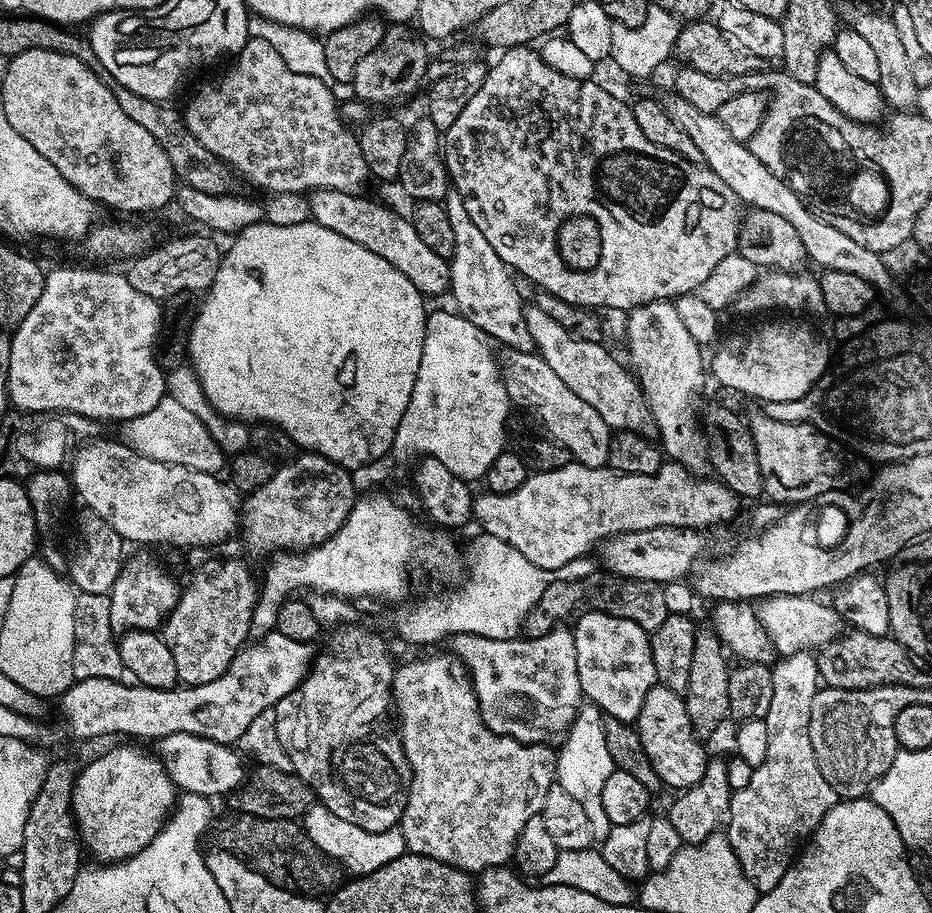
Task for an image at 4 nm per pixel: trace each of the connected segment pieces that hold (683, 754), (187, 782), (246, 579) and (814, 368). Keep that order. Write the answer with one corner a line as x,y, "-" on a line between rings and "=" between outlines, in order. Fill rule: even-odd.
657,683
656,687
646,694
646,702
642,702
642,710
634,721
635,730
642,742
642,750
646,750
665,789
683,790
694,786
700,781
702,774
706,774
710,759
709,753
704,753
704,748
700,745
703,744
701,737
696,735
691,726
684,699
681,693
=
175,732
155,741
154,752
164,763
168,777
181,793
193,792
209,798
224,795
227,797
246,780
245,761
241,753
231,744
214,742
210,738
198,738
194,734
185,732
=
208,560
193,574
192,581
186,584
186,587
181,591
180,601
176,603
174,610
169,612
167,620
162,625
162,635
164,641
170,646
170,654
174,654
174,663
178,669
178,681
181,685
187,686
189,684
214,682
214,678
218,678
226,671
237,652
245,647
246,641
249,639
249,637
247,638
248,627
252,624
252,611
256,608
256,592
258,596
258,584
256,588
256,580
252,577
251,570
240,560
=
780,318
772,320
769,324
760,324
753,332
745,336
728,336
715,345
716,353
710,356
710,376
717,380
724,388
732,392
741,392
744,396
753,396
759,402
777,404
778,402
794,402
806,395
813,386
827,372
830,363
828,344
812,328
799,324
799,319

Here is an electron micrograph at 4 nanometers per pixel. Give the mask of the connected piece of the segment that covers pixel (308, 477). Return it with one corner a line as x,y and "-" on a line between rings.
301,451
295,460
281,463
276,469
276,473
270,478
270,482
266,482
266,486
258,486
258,490
247,493
242,500
242,536
244,532
244,540
256,552
268,552
267,554
275,554
281,550
289,552
301,553
309,548
317,548
322,542
326,542
330,538
334,538
334,534
338,534
338,530
342,530
342,526
346,522
346,518
350,514
350,510
356,505
358,499
358,491
356,492
356,484
352,481
353,473
347,468
338,466
334,462
330,462
330,458
318,455
317,452

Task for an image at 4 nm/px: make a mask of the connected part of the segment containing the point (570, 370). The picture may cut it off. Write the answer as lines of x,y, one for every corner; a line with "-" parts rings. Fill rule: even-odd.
535,302
525,307
524,317
526,326
530,330
533,349
546,362
546,366
550,366
550,370
554,370
554,374
558,374
558,378
562,378
562,382
566,382
566,386
570,386
570,390
574,390
574,394
582,398
582,402
594,406
594,410
602,414
602,422
606,422
608,428
616,432
644,434
653,427
648,403
644,401
644,396
640,393
636,377
623,363
620,365
604,349
603,343
595,344
567,332
562,326
558,326
558,322
554,322
554,318
550,318
543,312

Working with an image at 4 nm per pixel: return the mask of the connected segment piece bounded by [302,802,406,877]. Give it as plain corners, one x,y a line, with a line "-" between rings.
319,802
313,803
312,809
302,817
302,827
314,842
314,846
318,846
318,850
322,850
331,860
335,860
345,873
352,872
348,874
353,877
370,874
386,866
386,862
394,862
394,858
404,855
406,851
399,827
381,832
362,830
362,826
354,826
354,822
338,818
338,814
334,814

